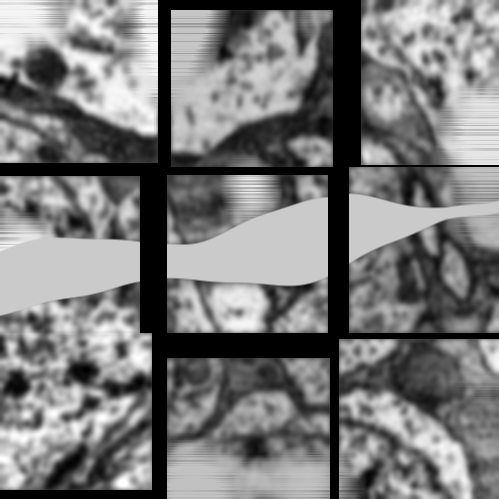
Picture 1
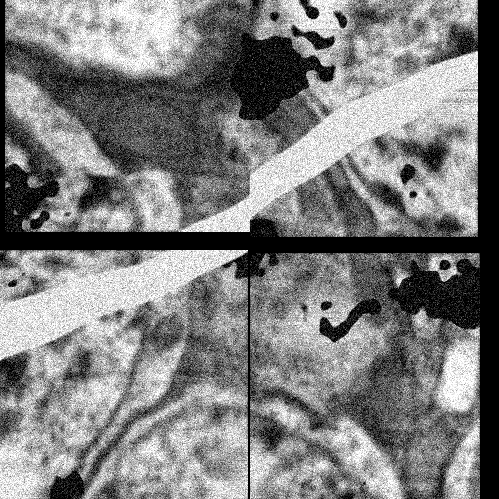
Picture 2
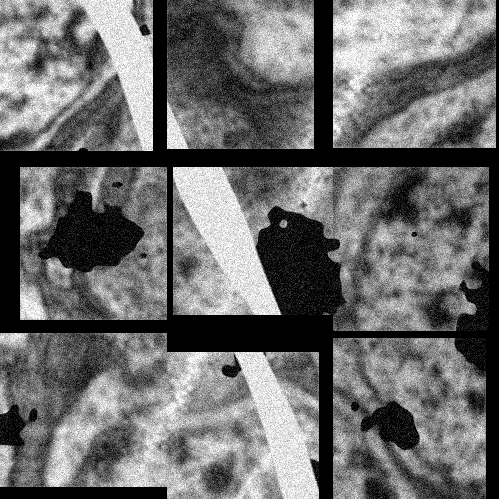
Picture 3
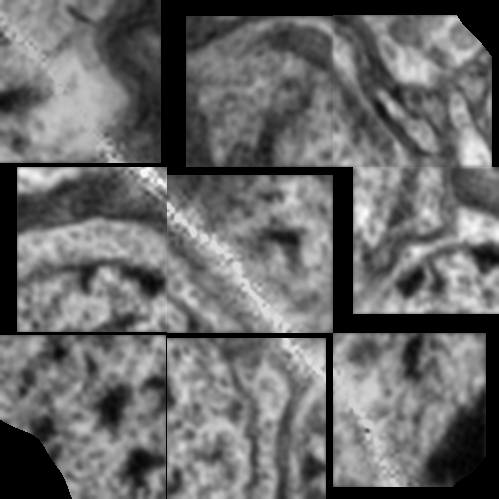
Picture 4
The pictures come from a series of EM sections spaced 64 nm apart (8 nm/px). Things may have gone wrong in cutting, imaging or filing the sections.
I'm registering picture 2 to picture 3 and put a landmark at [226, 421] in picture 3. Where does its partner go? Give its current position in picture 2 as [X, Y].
[228, 406]

